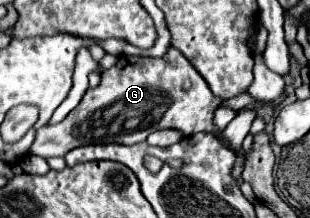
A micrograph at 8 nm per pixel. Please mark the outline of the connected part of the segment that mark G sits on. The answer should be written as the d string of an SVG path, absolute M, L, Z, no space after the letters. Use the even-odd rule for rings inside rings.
M172 46L162 58L120 56L112 68L102 72L100 84L86 90L82 102L64 122L44 126L36 132L30 154L42 158L64 157L72 148L108 142L130 146L162 128L176 128L186 136L194 132L212 132L222 138L222 132L212 124L212 112L220 102L222 100L210 92L206 80L196 72L188 58Z

